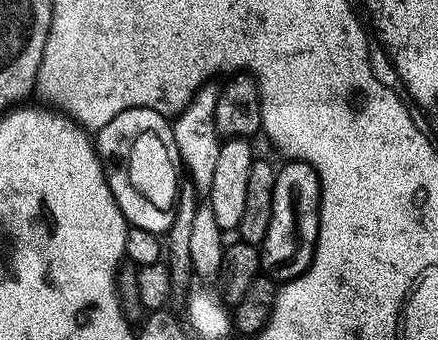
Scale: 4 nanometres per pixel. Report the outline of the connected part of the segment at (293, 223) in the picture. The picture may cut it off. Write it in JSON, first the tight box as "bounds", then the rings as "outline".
{"bounds":[260,160,322,284],"outline":[[[297,160],[283,163],[283,166],[277,167],[276,184],[272,188],[272,218],[268,220],[268,232],[260,247],[262,270],[278,284],[298,278],[310,266],[314,258],[314,245],[318,242],[318,204],[322,201],[318,173],[308,163]]]}

